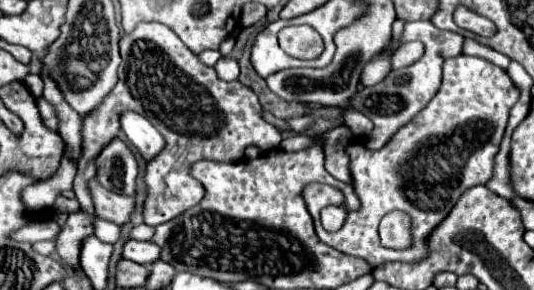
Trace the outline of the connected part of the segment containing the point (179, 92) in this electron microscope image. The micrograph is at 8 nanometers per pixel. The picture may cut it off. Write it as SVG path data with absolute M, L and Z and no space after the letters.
M141 22L133 32L123 34L119 40L121 64L119 82L105 96L101 108L87 118L83 118L83 136L89 138L85 146L85 158L77 166L77 176L73 190L81 204L81 212L69 214L61 234L57 236L57 256L61 264L69 268L79 266L79 246L81 240L93 234L93 202L87 190L87 182L96 176L95 159L99 151L114 138L120 129L119 112L133 110L145 116L165 138L165 148L157 158L151 158L145 168L147 198L143 202L143 220L149 226L157 226L173 220L191 206L195 206L201 196L201 184L189 176L189 166L197 160L221 160L239 162L243 160L243 150L249 144L259 146L263 152L279 148L281 132L261 118L261 104L255 92L241 82L223 82L217 78L215 70L197 64L197 56L183 46L183 42L159 22Z

